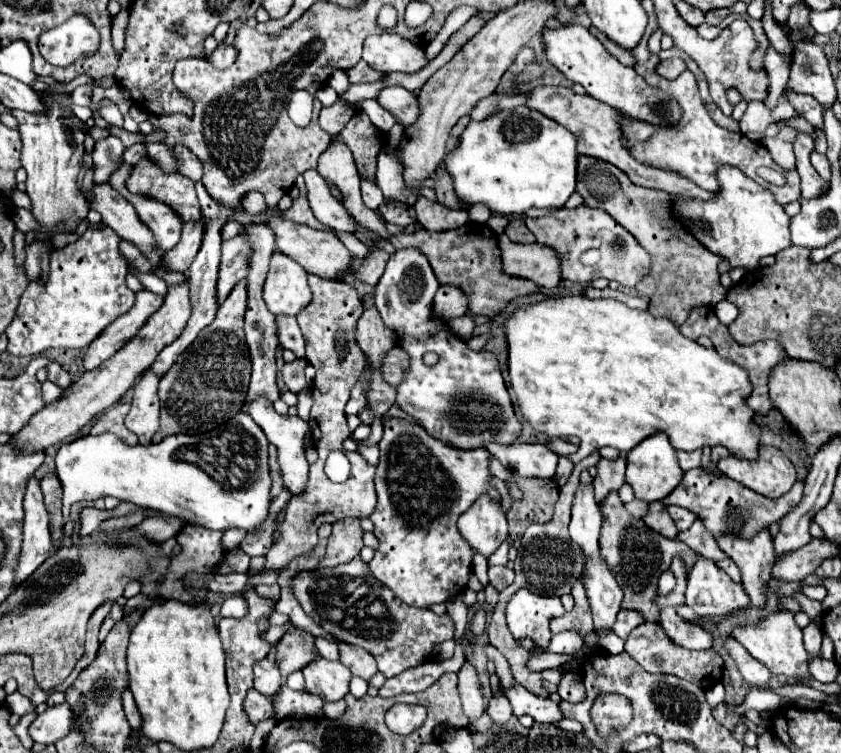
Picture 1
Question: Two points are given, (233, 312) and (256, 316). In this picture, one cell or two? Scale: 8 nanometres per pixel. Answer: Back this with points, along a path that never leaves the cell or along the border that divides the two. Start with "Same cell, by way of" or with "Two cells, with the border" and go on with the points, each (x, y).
Two cells, with the border (247, 395), (248, 386), (250, 383), (252, 373), (252, 363), (244, 332), (244, 318), (247, 310), (246, 278)

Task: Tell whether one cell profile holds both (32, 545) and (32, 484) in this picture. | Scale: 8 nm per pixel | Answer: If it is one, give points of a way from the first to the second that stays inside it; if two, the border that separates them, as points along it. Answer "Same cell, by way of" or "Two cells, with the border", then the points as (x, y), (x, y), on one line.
Same cell, by way of (30, 545), (29, 497)

